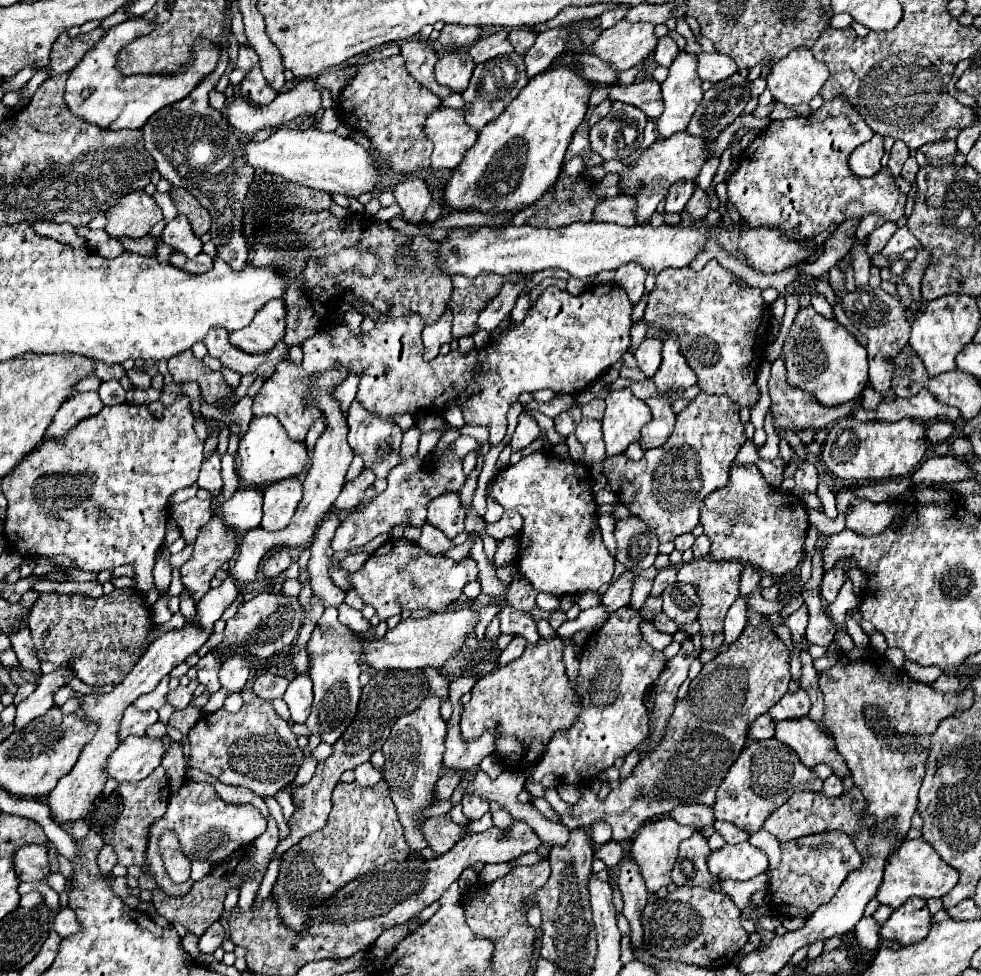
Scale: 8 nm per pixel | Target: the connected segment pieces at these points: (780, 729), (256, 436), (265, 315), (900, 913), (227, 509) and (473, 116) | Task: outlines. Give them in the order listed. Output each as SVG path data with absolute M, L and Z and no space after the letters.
M807 716L775 722L775 736L791 746L809 768L825 762L833 768L837 776L849 774L843 756L833 750L833 740L829 738L829 734Z
M255 416L247 432L239 440L237 458L237 478L245 486L267 486L271 482L299 476L307 466L307 448L305 444L293 442L275 416Z
M271 300L259 310L257 322L251 322L243 330L229 332L229 342L247 354L265 354L283 338L285 316L283 300Z
M911 898L907 904L897 908L883 924L879 930L881 938L897 940L903 946L917 944L927 936L931 926L931 912L921 898Z
M239 488L229 500L221 502L219 514L235 534L243 534L261 524L261 504L263 492L259 488Z
M511 52L507 56L495 56L479 66L475 66L471 82L467 90L463 90L463 100L465 100L465 120L471 124L471 128L481 130L489 120L495 120L505 106L517 98L519 90L529 82L525 68L523 68L523 56L517 52Z

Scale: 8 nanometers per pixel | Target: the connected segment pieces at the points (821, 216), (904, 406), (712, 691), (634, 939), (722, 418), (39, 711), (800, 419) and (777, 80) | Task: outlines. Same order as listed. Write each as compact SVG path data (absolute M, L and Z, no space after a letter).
M841 98L841 100L825 102L819 110L825 110L825 116L823 116L823 118L819 118L819 116L815 114L815 116L811 116L811 118L773 120L773 122L771 122L771 124L753 140L753 144L751 144L747 150L743 150L743 154L741 154L741 164L739 164L739 168L733 172L731 180L727 182L729 202L735 206L735 210L741 214L741 218L743 218L751 228L763 228L763 226L767 226L767 228L777 228L777 230L783 232L783 236L785 236L787 240L801 240L803 236L805 236L805 238L813 238L813 236L817 236L817 234L829 230L831 226L839 226L841 222L845 222L845 220L849 220L849 218L863 218L863 216L867 216L867 214L879 214L879 216L883 216L885 220L897 222L897 220L903 216L907 196L899 192L899 186L895 184L895 178L893 178L891 170L889 170L889 168L881 168L875 176L871 176L871 178L861 178L861 176L855 176L855 174L851 172L851 168L847 166L847 160L849 160L851 152L853 152L857 146L861 146L863 142L871 140L871 138L873 138L873 130L871 130L871 128L867 126L867 122L855 112L855 108L851 108L851 104L847 104L843 98Z
M925 388L919 390L919 394L909 396L909 398L897 398L893 404L879 404L877 410L865 412L861 406L853 412L857 420L887 420L887 422L897 422L901 418L917 418L917 420L957 420L960 411L953 406L941 404L931 392Z
M767 614L757 626L747 624L727 652L703 664L699 676L691 680L689 694L675 702L675 710L655 750L641 758L631 776L621 778L619 786L603 801L598 800L600 781L593 780L583 798L573 806L573 812L561 816L561 822L575 830L577 826L587 828L595 820L605 820L613 828L613 840L625 842L635 836L641 824L667 816L677 806L713 806L719 784L747 742L749 722L765 714L787 692L791 682L789 648L771 626Z
M629 856L619 864L619 880L617 886L623 892L623 914L629 920L631 928L631 946L635 950L643 950L643 926L641 926L641 912L647 904L649 892L643 884L643 878L639 876L639 868L635 868L635 862L631 862Z
M701 390L689 400L689 406L677 414L675 430L663 446L647 450L639 462L627 460L623 454L605 458L603 474L607 476L611 490L631 514L641 518L659 536L661 542L693 532L705 496L727 484L731 462L747 440L739 410L739 404L729 400L729 396Z
M63 670L41 676L37 690L17 706L15 732L21 730L23 726L27 726L37 716L43 716L53 706L53 694L55 694L55 690L59 686L63 686L69 676L71 676L71 672L63 672Z
M783 354L773 362L771 366L771 378L769 378L769 396L771 396L771 416L773 416L773 426L775 430L781 430L781 428L787 428L795 434L799 434L801 430L819 430L819 428L825 428L829 426L831 422L843 418L849 414L849 410L853 410L855 402L851 404L845 404L845 406L839 406L839 408L823 408L821 404L817 404L817 400L807 394L805 390L801 388L795 388L787 382L787 370L785 370L785 360L783 360Z
M797 48L779 60L775 70L771 70L767 76L767 88L775 100L787 106L799 106L809 104L819 94L827 78L829 68L823 62L817 62L811 50Z

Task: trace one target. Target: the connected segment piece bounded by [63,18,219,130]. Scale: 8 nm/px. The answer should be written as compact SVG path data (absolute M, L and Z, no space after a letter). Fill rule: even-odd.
M129 18L109 28L105 36L81 58L81 62L71 70L63 94L63 100L73 116L107 130L137 130L143 128L157 110L177 102L179 98L185 98L207 74L215 70L215 64L219 60L219 48L207 44L207 40L197 40L197 48L193 48L193 62L189 64L189 68L183 68L177 76L123 76L115 68L117 52L123 46L127 46L127 42L131 42L135 36L145 36L147 32L151 32L151 28L153 24L143 18ZM85 88L91 88L89 98L83 98L81 94Z

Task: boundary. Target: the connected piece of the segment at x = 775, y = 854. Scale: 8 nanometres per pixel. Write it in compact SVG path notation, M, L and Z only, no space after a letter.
M765 830L755 832L755 834L751 834L749 842L763 852L770 854L769 868L777 868L779 866L779 862L781 861L781 844L769 832L765 832Z

